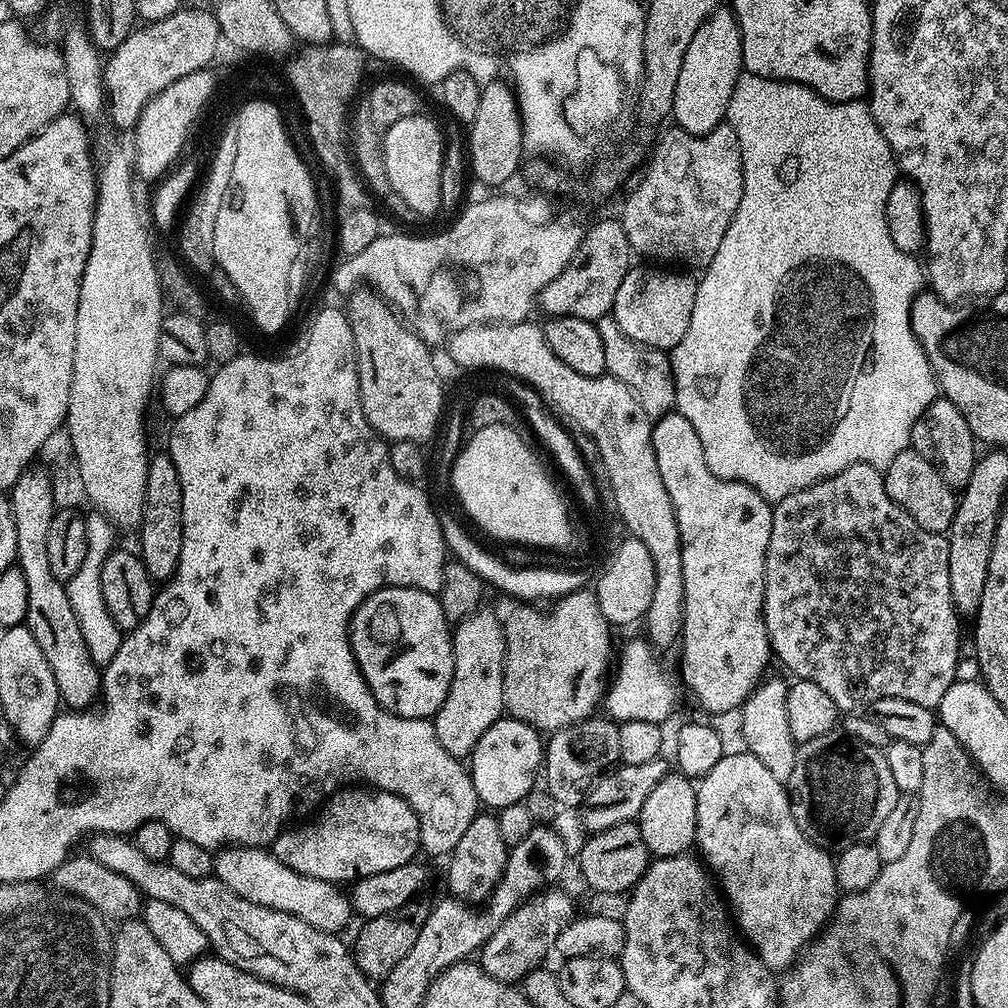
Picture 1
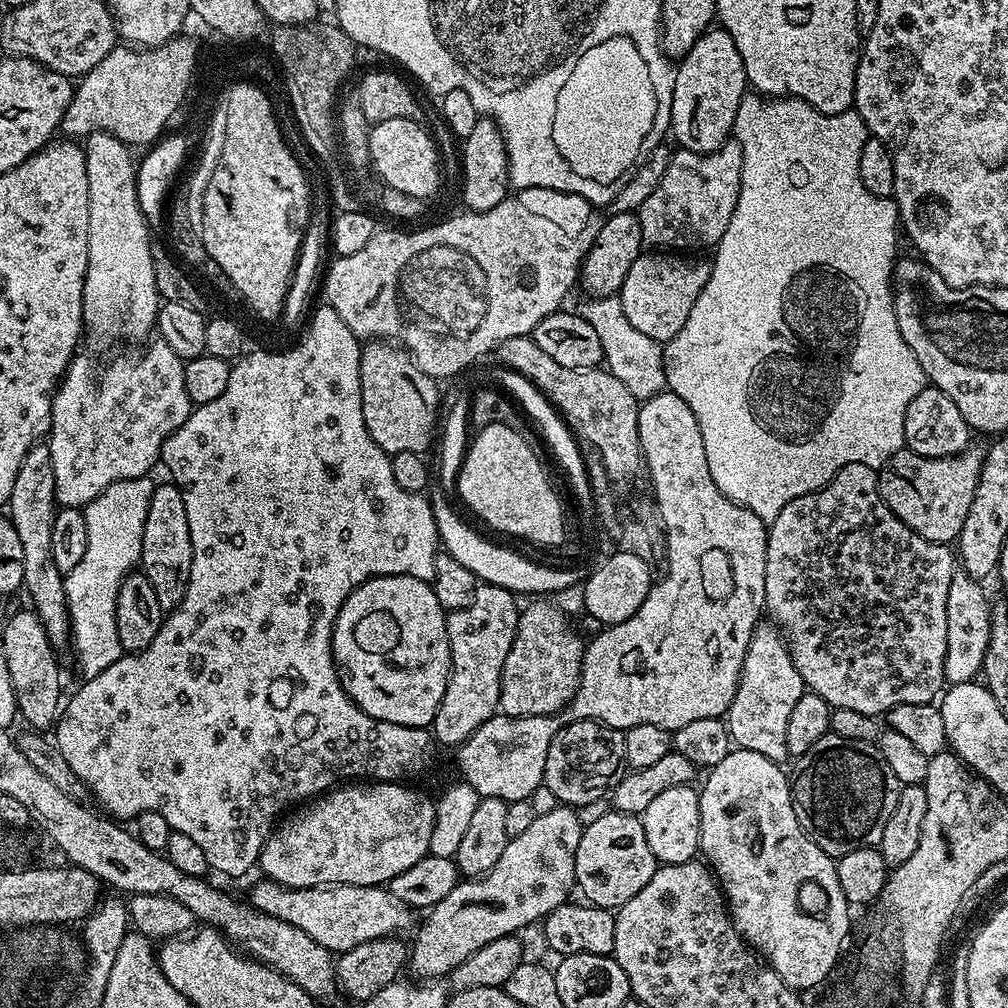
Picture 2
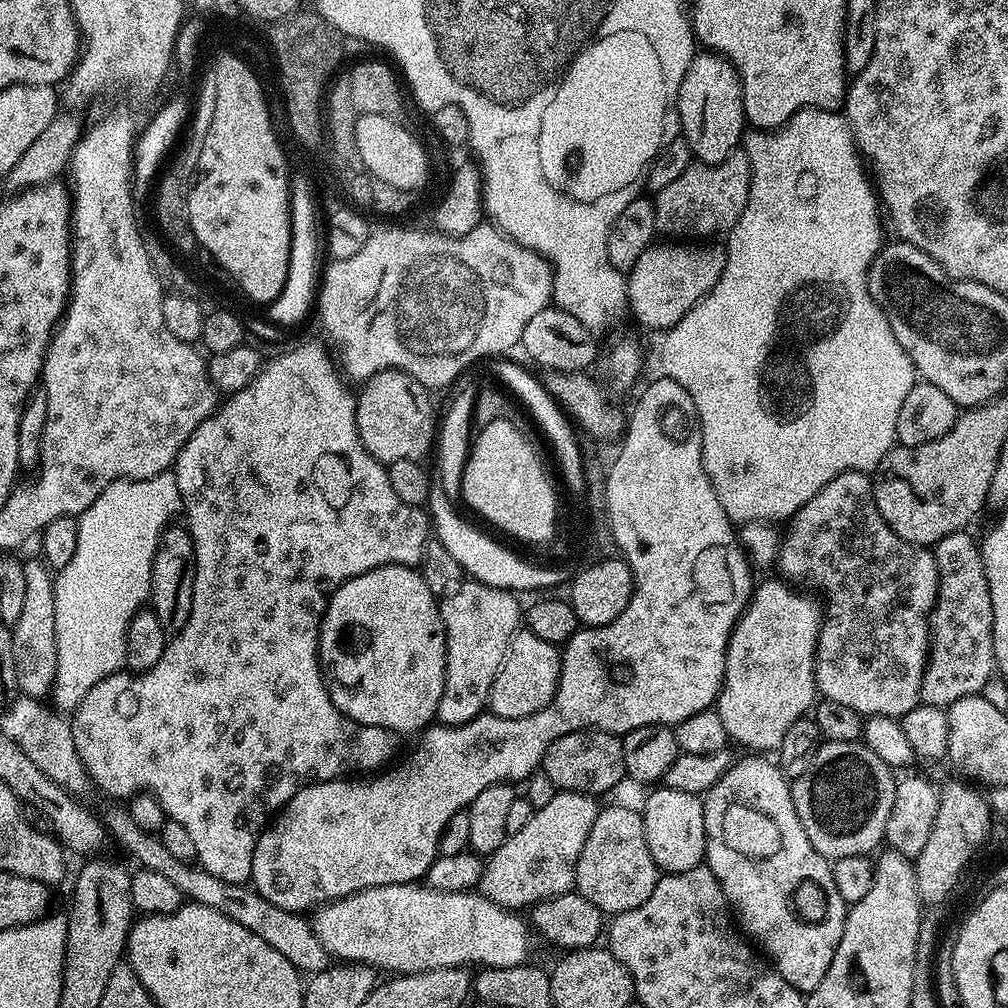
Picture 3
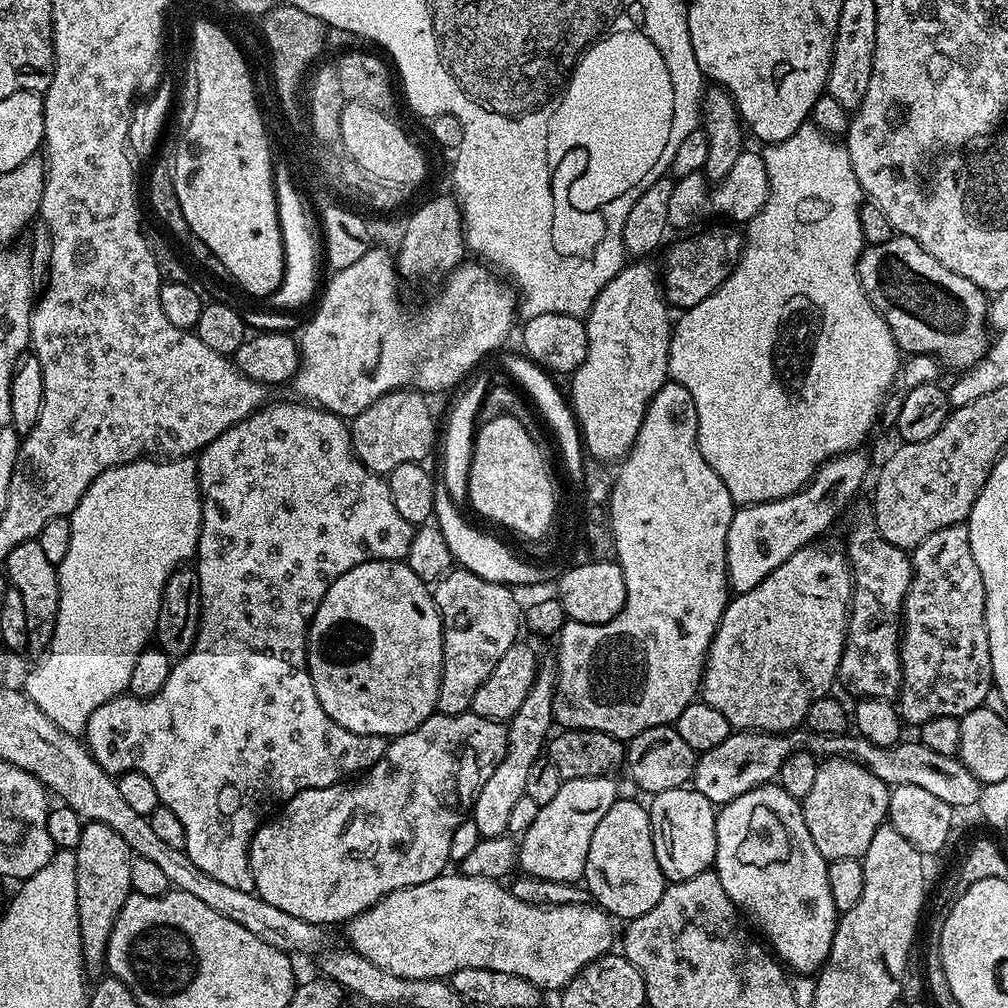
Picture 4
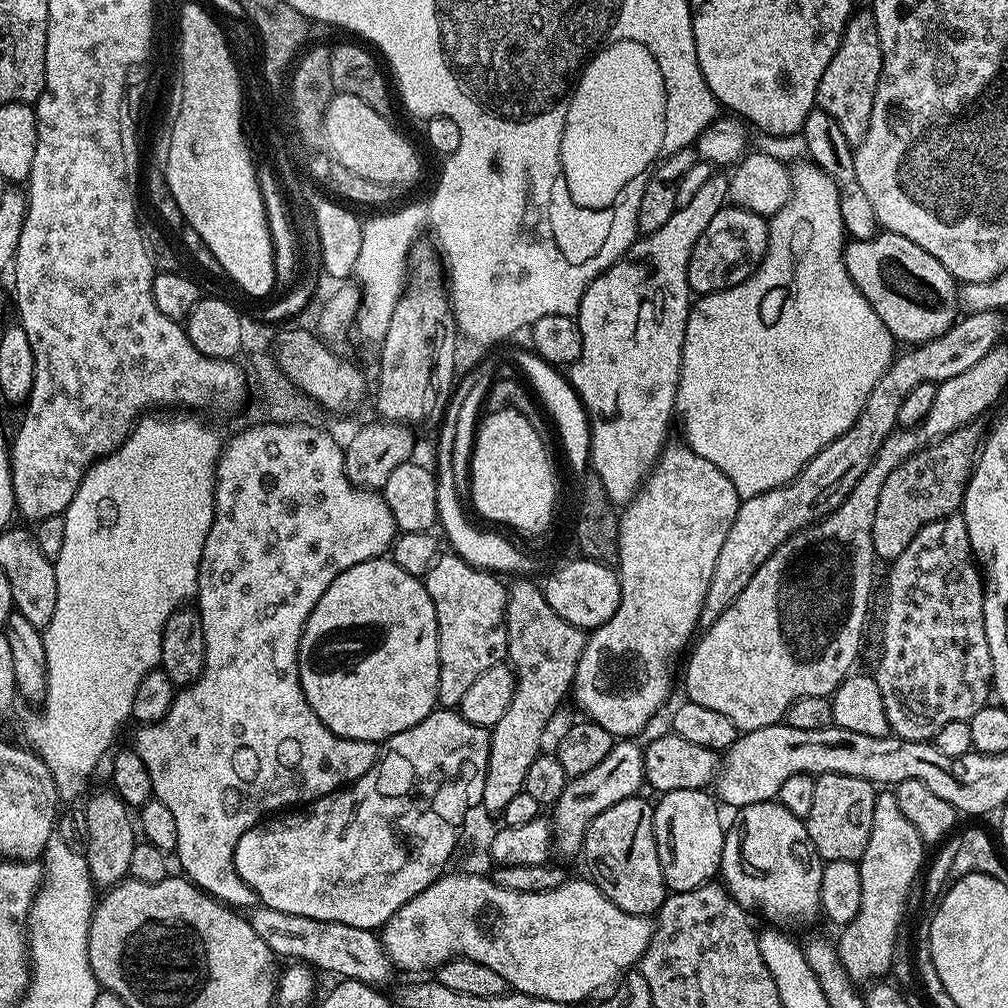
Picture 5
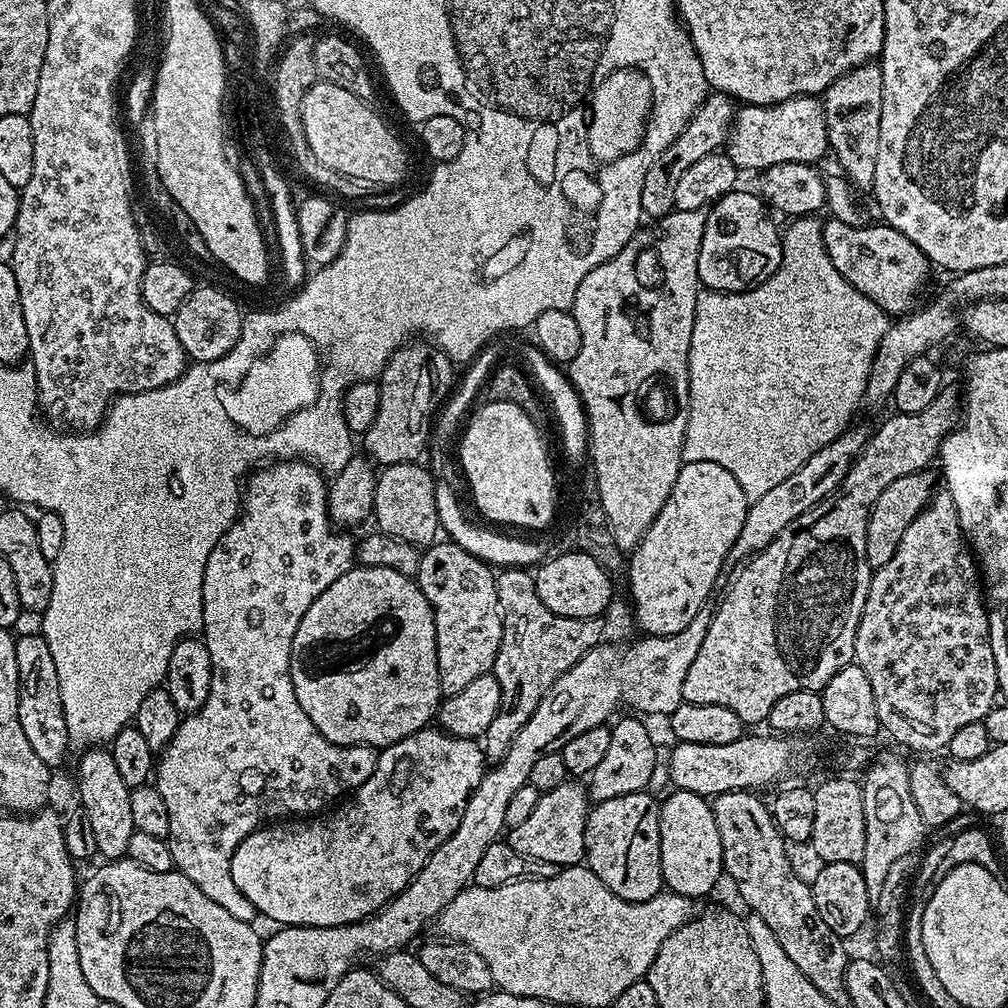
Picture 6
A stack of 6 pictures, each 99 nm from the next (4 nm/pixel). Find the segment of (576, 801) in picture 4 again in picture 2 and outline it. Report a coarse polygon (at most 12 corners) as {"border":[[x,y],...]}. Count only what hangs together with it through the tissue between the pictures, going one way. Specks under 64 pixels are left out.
{"border":[[534,818],[483,876],[430,909],[410,972],[470,954],[569,903],[582,825]]}

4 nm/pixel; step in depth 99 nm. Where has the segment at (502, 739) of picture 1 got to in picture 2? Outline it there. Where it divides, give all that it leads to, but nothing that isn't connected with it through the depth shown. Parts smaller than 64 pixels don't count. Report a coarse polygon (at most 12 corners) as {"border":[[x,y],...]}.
{"border":[[555,716],[490,718],[456,760],[482,798],[542,787]]}

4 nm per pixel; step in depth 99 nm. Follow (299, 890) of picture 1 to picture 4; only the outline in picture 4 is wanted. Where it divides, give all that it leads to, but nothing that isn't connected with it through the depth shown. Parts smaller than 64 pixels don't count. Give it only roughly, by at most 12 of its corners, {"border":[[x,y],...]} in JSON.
{"border":[[441,874],[347,921],[398,978],[563,990],[613,951],[591,903]]}

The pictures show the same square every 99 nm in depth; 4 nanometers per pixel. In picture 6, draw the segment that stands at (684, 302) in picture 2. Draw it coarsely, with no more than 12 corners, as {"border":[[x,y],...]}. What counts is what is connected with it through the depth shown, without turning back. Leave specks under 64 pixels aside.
{"border":[[755,191],[708,208],[698,278],[746,292],[780,265],[781,229]]}

